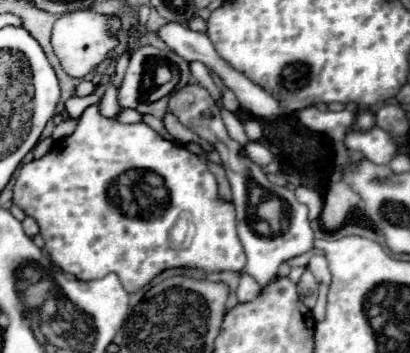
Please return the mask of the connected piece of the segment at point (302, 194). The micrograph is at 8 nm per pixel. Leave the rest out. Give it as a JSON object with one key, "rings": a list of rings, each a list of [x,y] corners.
{"rings":[[[298,186],[294,190],[296,198],[308,206],[308,218],[310,220],[318,220],[320,218],[320,212],[322,212],[322,206],[324,206],[324,200],[322,200],[322,194],[314,188],[306,188],[306,186]]]}

